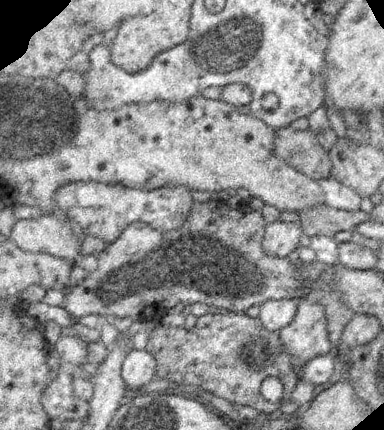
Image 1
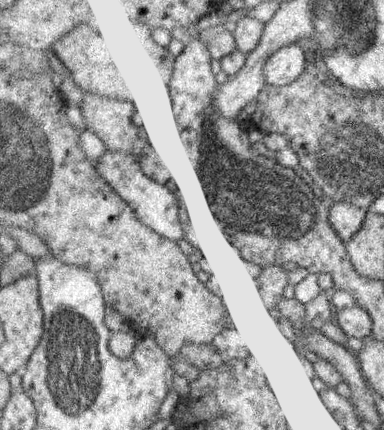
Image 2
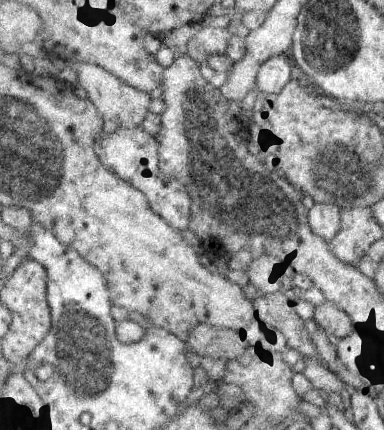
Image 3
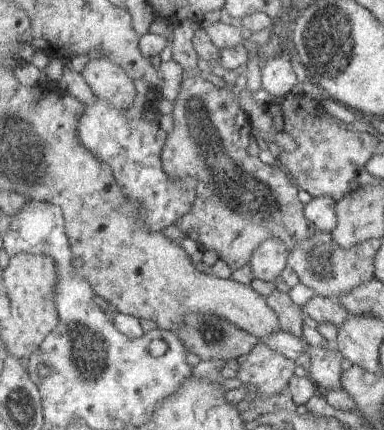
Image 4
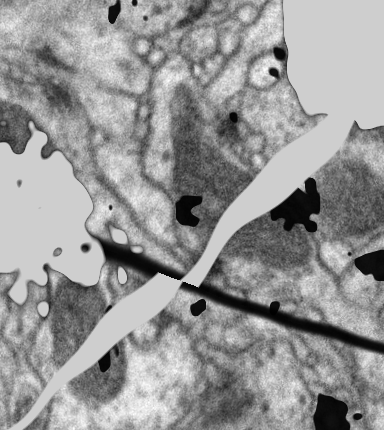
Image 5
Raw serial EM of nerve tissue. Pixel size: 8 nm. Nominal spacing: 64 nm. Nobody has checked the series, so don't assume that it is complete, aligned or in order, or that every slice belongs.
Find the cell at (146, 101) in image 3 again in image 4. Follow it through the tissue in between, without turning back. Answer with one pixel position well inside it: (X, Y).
(109, 82)

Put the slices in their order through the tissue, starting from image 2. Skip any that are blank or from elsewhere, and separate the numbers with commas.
2, 5, 3, 1, 4

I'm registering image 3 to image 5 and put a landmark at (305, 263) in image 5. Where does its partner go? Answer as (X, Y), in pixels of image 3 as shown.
(298, 237)

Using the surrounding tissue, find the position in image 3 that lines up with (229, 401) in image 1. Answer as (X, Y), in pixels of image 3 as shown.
(359, 124)

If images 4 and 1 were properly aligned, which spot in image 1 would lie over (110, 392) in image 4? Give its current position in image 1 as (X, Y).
(273, 38)

